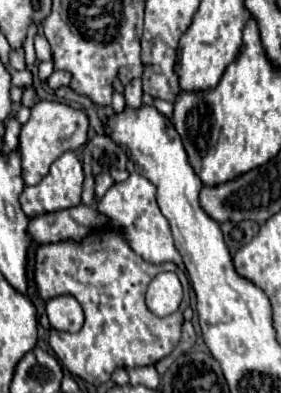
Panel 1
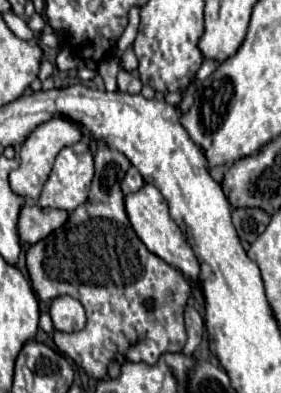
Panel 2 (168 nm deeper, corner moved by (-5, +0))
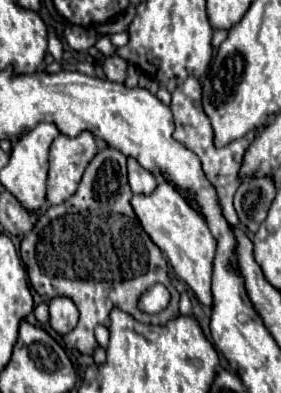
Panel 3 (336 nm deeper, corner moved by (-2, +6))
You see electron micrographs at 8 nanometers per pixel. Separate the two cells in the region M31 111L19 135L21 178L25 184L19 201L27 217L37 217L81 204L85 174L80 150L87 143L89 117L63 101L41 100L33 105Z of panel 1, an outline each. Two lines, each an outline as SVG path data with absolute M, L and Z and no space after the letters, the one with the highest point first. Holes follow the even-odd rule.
M41 100L31 108L31 116L19 135L21 178L25 186L34 186L48 174L52 162L68 150L80 152L87 143L89 120L87 113L70 105Z
M68 150L60 155L55 162L52 162L48 174L42 178L39 184L24 187L24 191L20 193L19 197L22 211L25 212L27 217L37 217L42 213L53 213L78 206L78 204L81 204L84 181L85 174L80 152Z

